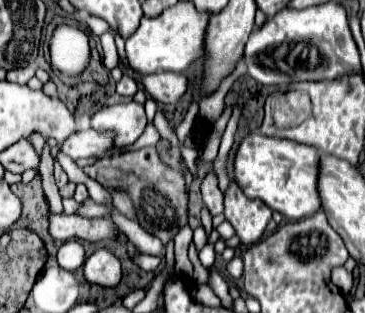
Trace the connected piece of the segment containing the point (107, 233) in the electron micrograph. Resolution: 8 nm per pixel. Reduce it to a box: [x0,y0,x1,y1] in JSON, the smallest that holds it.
[49,214,115,242]

